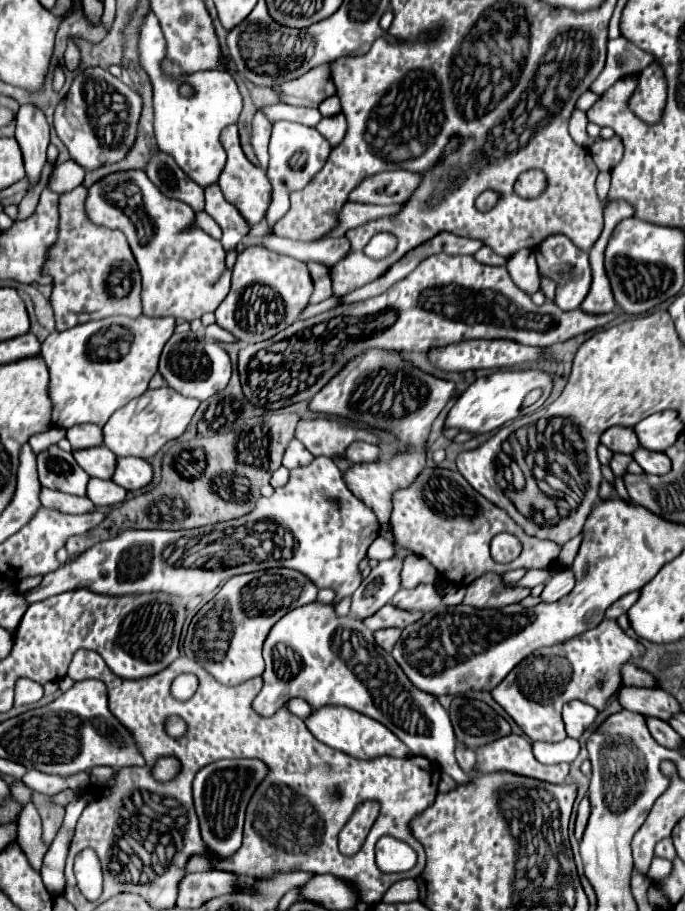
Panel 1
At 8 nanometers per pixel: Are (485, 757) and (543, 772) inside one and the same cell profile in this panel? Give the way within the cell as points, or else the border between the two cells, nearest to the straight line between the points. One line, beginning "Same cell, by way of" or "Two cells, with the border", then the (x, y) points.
Same cell, by way of (514, 764)

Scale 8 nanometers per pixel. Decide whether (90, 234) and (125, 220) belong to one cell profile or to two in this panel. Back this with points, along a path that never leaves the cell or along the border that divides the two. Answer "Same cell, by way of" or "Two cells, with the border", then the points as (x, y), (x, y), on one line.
Two cells, with the border (87, 189), (85, 212), (88, 219), (96, 225), (122, 231), (128, 240), (128, 245), (136, 258), (141, 275), (141, 300)

